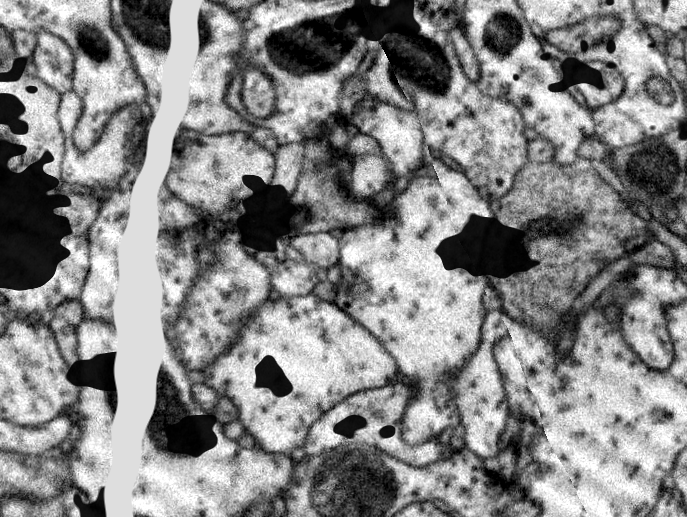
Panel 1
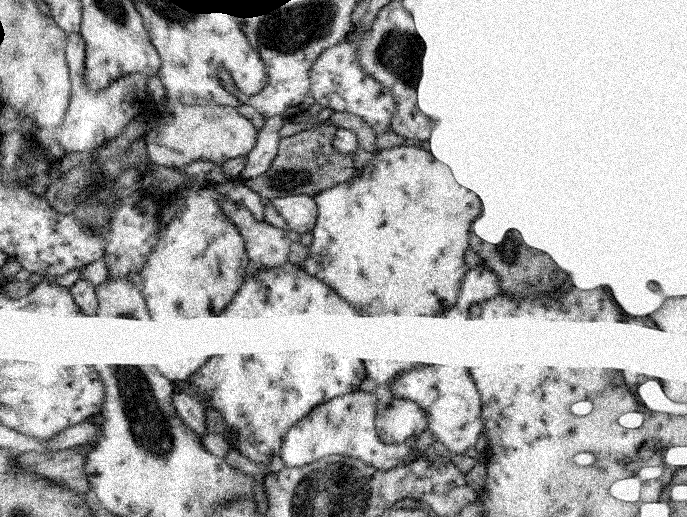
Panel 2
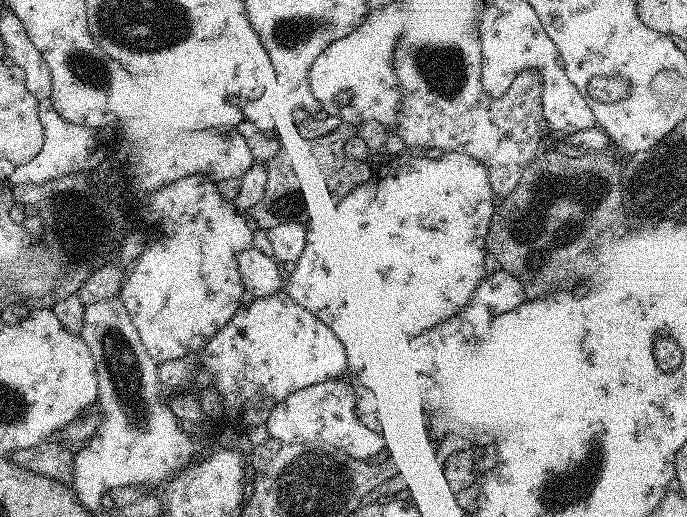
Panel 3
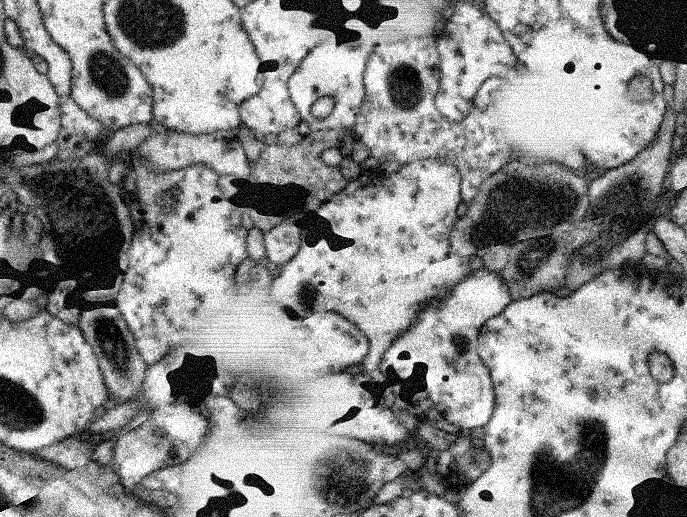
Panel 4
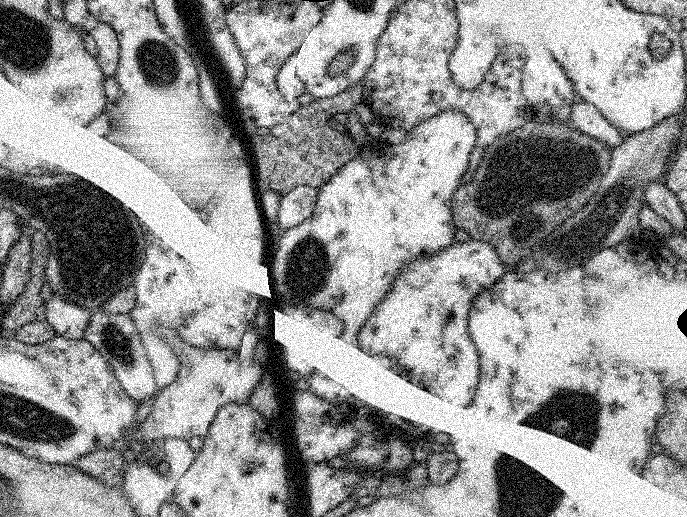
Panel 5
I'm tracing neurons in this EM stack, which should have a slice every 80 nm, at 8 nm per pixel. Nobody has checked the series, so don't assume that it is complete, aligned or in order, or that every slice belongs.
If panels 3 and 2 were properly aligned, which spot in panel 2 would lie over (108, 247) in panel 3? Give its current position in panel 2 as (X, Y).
(122, 222)

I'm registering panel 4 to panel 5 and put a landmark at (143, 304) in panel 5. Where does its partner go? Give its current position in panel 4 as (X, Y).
(130, 285)

